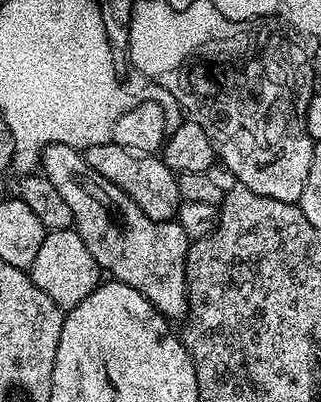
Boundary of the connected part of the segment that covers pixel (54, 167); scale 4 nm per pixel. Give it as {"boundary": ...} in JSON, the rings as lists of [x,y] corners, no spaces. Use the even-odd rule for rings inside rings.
{"boundary":[[[65,144],[44,146],[41,170],[53,188],[69,203],[73,226],[85,248],[97,260],[100,271],[107,270],[116,282],[137,288],[168,319],[182,319],[187,308],[187,247],[189,239],[178,221],[154,222],[105,176],[85,164],[82,153]]]}

